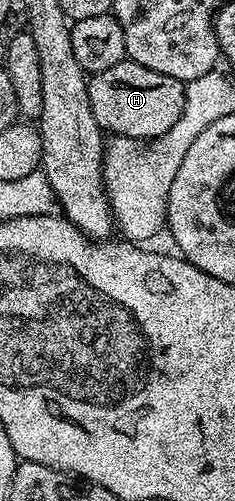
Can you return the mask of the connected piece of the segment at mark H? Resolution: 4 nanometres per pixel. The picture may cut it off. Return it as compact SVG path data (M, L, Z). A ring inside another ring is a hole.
M126 58L111 66L111 70L92 73L88 82L91 114L95 114L95 122L100 126L102 133L148 142L167 134L183 114L186 85L167 74L159 74L147 66L139 66L139 62L134 60Z

